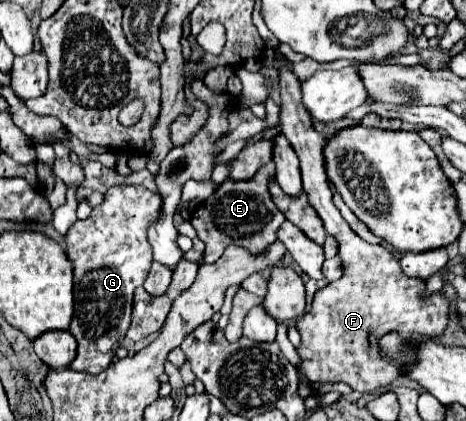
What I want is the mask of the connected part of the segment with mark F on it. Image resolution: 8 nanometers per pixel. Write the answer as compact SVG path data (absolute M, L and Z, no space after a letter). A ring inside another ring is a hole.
M275 49L275 61L285 63L277 67L281 95L281 131L301 161L303 189L309 195L309 203L323 219L327 233L337 239L337 257L343 261L341 279L319 289L313 297L311 311L295 323L301 335L301 345L297 347L297 353L301 357L301 369L311 383L343 381L355 391L369 393L399 379L407 365L415 361L413 351L409 347L403 347L397 359L385 357L379 345L383 335L387 335L389 331L397 331L405 339L413 333L419 333L421 337L429 339L441 337L449 323L449 301L441 291L423 297L425 281L417 281L401 273L397 257L387 247L363 241L341 217L339 209L331 201L331 189L323 169L321 149L325 147L327 139L323 133L313 129L313 119L301 105L301 83L297 75L287 67L289 61L279 53L279 49Z

